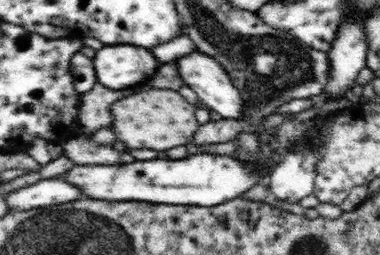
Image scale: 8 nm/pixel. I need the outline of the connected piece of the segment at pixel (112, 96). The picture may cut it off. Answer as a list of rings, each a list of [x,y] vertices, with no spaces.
[[[145,83],[133,87],[133,89],[125,89],[125,91],[111,91],[103,85],[95,85],[89,93],[80,95],[80,107],[76,112],[77,125],[80,127],[81,133],[85,135],[96,134],[97,129],[103,127],[113,127],[113,115],[109,111],[109,107],[123,99],[127,93],[145,87]]]

